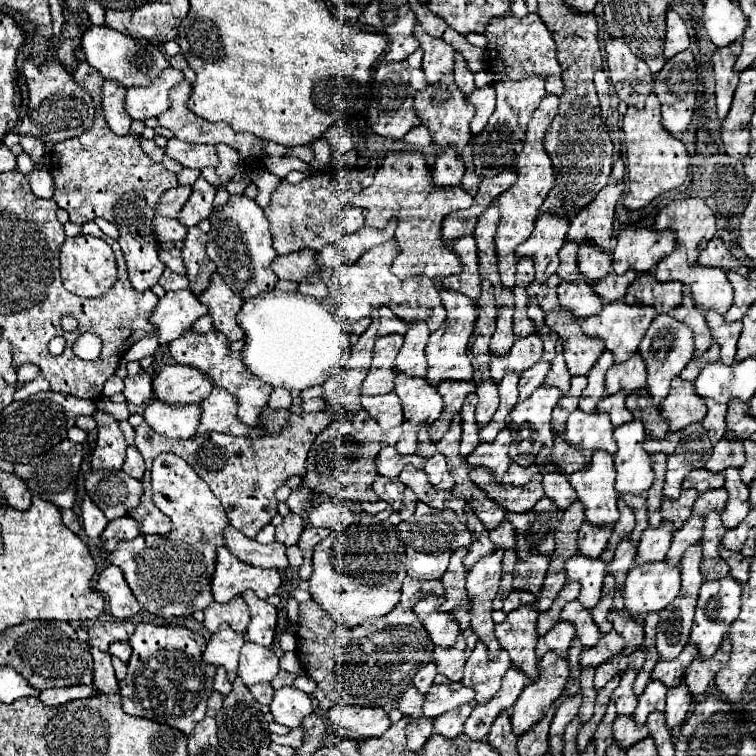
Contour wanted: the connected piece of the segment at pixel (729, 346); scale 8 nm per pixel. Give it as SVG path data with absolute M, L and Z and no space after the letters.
M705 313L707 327L713 335L713 341L721 349L721 363L731 365L735 361L735 349L737 349L737 339L741 335L741 321L733 321L727 325L723 317L715 317L715 313Z

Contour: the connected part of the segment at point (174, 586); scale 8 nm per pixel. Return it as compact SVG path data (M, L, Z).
M173 453L159 455L153 461L151 477L153 501L171 517L173 531L165 537L139 535L131 541L121 541L107 559L123 571L127 585L145 611L159 617L187 617L213 601L211 573L215 569L215 551L224 545L223 529L229 521L219 499L185 459Z

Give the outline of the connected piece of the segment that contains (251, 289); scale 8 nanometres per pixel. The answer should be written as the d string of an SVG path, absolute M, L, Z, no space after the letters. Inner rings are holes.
M235 195L221 211L211 215L211 231L207 243L207 255L217 265L217 273L223 275L225 283L243 297L243 301L257 297L259 293L273 291L277 285L277 275L271 271L271 261L275 259L275 249L269 233L269 221L263 209L245 195Z

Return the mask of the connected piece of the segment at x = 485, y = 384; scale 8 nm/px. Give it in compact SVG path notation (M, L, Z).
M485 379L477 385L477 397L479 397L479 403L477 403L477 413L475 413L475 419L477 423L483 427L491 421L493 413L497 411L499 407L499 395L497 395L497 385L491 385L491 379Z

